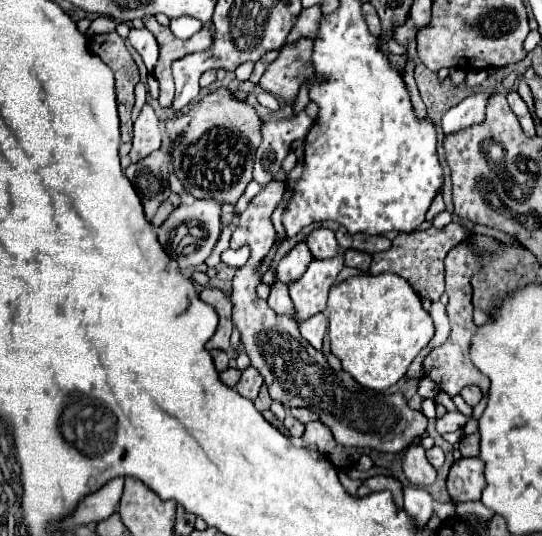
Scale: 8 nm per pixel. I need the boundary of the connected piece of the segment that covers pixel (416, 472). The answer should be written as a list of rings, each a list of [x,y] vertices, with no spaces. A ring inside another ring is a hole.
[[[411,445],[403,457],[403,471],[405,477],[417,487],[429,487],[437,479],[437,471],[425,457],[425,449]]]

